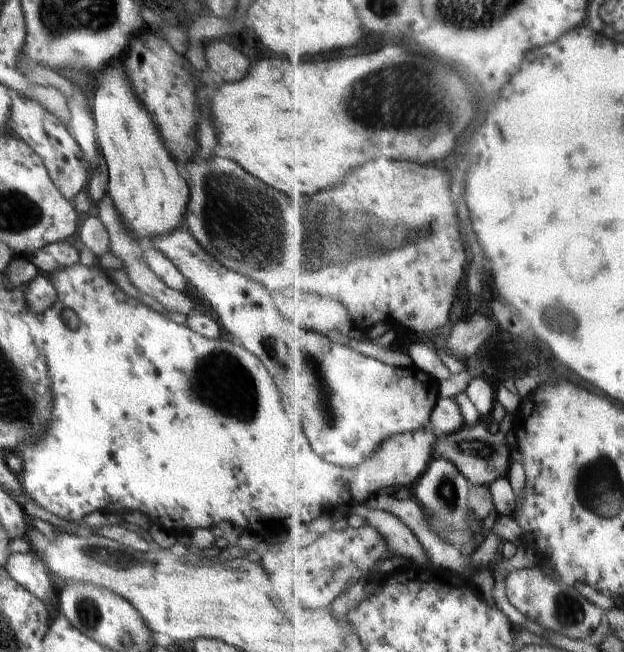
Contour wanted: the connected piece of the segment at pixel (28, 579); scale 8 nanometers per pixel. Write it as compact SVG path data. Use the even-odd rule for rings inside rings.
M13 553L3 568L35 598L42 602L50 599L50 603L56 600L59 585L36 553Z

